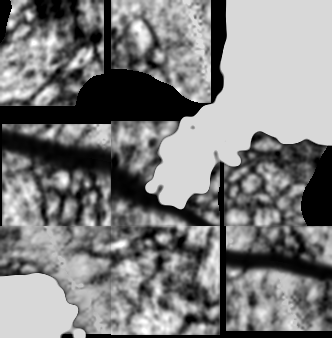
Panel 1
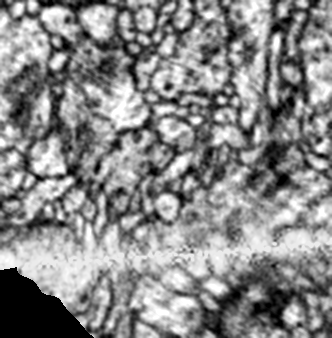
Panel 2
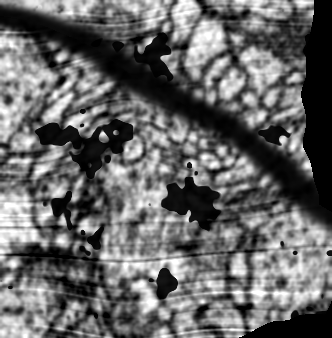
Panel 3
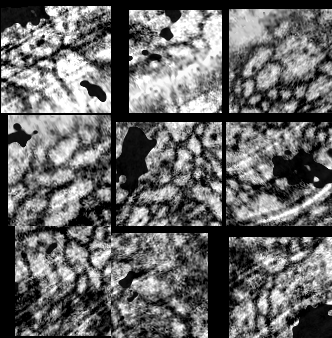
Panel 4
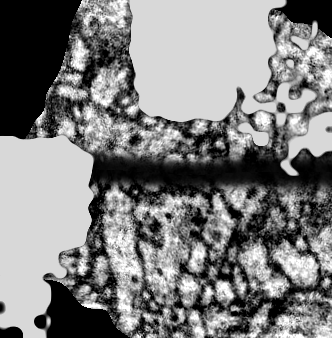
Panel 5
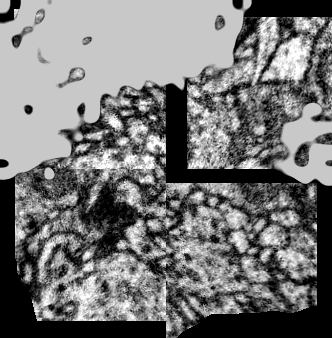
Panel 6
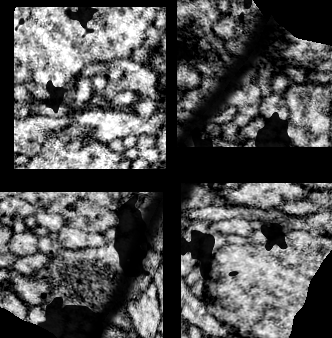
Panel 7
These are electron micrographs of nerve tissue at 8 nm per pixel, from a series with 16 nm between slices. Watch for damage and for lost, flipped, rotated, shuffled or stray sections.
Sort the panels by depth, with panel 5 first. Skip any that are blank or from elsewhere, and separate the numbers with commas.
5, 1, 3, 2, 4, 7, 6

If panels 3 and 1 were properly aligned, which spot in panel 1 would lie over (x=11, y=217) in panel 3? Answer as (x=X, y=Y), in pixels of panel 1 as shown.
(x=23, y=208)

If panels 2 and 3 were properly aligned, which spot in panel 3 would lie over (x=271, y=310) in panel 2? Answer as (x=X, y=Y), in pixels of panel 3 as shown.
(x=68, y=289)

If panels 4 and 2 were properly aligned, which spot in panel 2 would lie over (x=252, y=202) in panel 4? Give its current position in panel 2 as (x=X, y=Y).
(x=241, y=99)

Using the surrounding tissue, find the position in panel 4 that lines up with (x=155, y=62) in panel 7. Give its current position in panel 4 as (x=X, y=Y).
(x=253, y=283)

